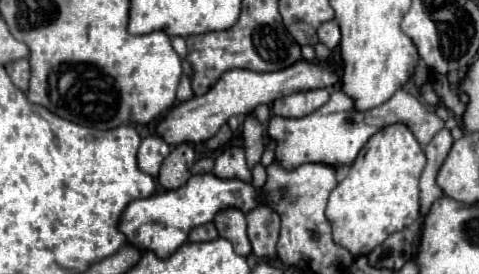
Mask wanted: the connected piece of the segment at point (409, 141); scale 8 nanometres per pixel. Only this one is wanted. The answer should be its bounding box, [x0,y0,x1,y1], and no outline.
[327,123,425,257]

